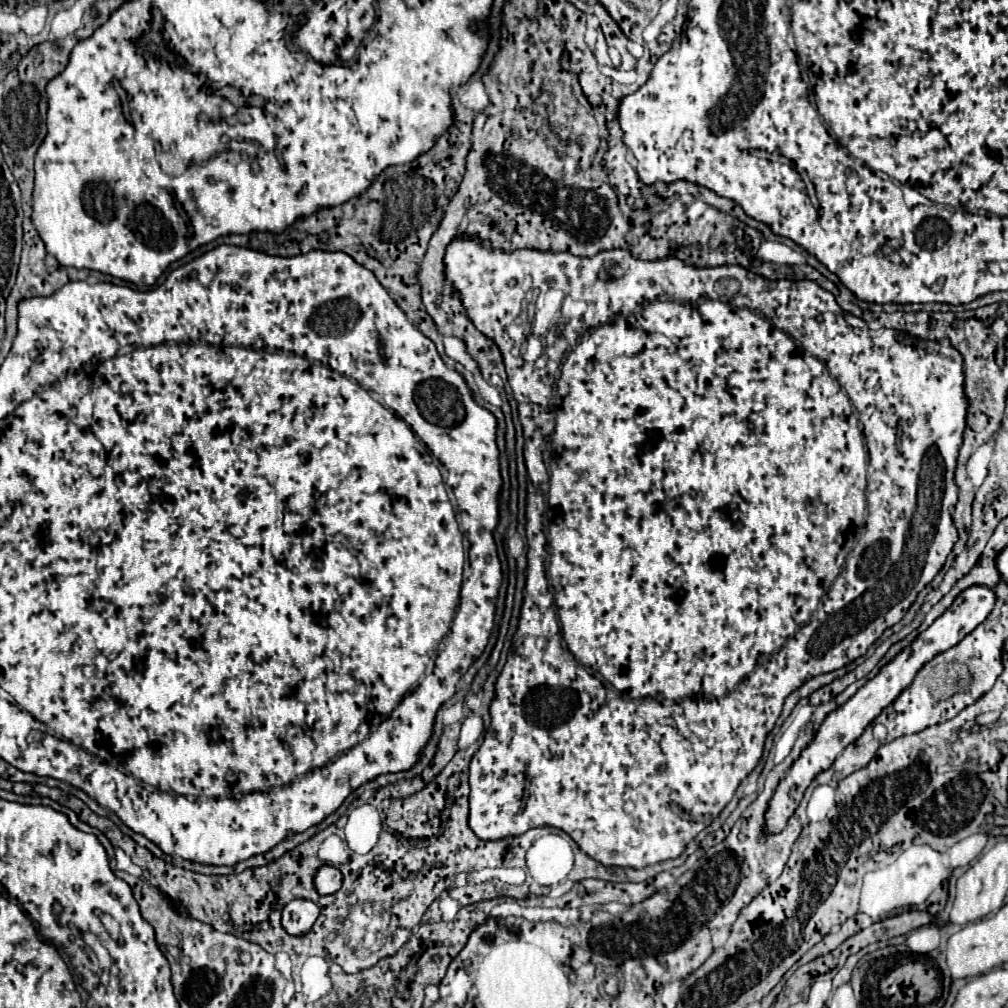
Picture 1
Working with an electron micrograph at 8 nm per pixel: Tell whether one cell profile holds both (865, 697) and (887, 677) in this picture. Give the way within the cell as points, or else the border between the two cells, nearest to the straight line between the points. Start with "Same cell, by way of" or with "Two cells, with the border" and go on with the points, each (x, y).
Same cell, by way of (875, 688)

